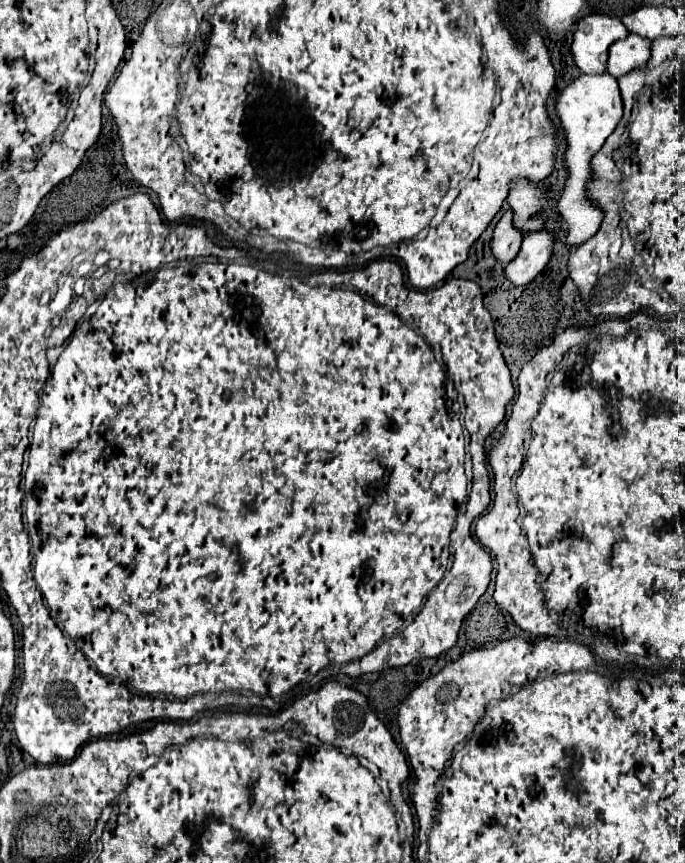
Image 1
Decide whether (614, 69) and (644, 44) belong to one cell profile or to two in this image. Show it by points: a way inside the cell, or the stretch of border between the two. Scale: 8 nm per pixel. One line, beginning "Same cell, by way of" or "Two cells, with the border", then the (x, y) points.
Same cell, by way of (627, 59)

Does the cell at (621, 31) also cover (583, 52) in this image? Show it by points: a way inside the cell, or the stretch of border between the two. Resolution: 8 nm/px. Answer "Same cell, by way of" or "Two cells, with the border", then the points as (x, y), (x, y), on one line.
Same cell, by way of (601, 44)

